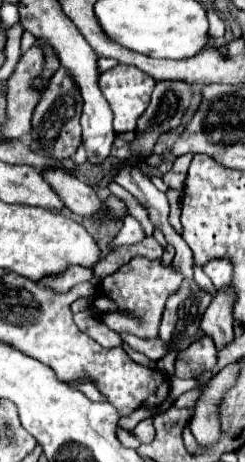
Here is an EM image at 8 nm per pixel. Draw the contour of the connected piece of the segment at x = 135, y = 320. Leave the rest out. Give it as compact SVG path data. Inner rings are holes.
M133 257L127 265L107 275L103 281L111 281L105 295L117 305L117 311L101 315L103 323L115 333L131 333L141 339L155 339L167 297L177 293L183 283L183 277L179 277L179 273L175 273L171 267L163 267L159 261Z

